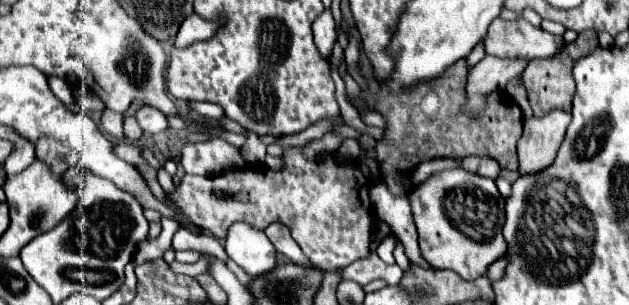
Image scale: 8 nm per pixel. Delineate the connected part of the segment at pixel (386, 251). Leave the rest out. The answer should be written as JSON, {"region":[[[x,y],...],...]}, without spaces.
{"region":[[[387,236],[381,240],[381,244],[377,246],[377,254],[385,264],[395,264],[393,258],[393,248],[395,248],[395,236]]]}

